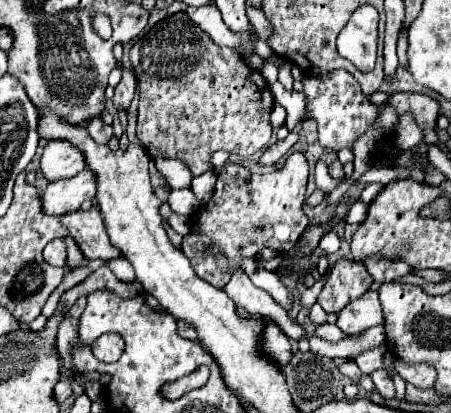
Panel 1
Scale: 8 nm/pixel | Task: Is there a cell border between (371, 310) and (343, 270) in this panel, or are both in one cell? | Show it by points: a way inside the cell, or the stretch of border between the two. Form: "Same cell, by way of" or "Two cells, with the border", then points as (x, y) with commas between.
Two cells, with the border (338, 314), (348, 303), (351, 303), (354, 299), (359, 299), (369, 290)

